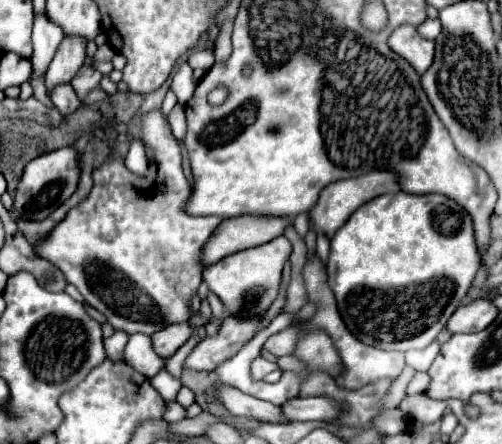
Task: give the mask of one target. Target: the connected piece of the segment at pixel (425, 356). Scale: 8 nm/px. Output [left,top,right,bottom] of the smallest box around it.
[406,342,440,372]

